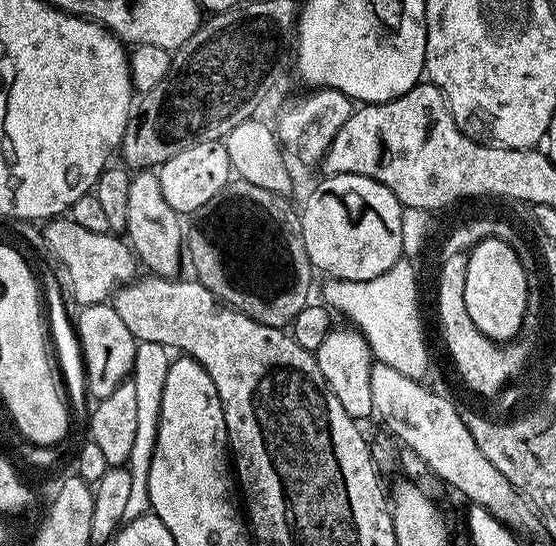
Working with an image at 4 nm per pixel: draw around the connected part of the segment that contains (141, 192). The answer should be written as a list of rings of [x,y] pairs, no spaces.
[[[138,171],[131,176],[128,187],[128,219],[126,220],[125,236],[128,244],[134,251],[135,258],[147,265],[149,272],[156,277],[168,277],[171,279],[179,276],[178,268],[184,265],[184,225],[183,218],[173,209],[168,207],[168,199],[164,199],[164,191],[160,191],[157,172]]]

